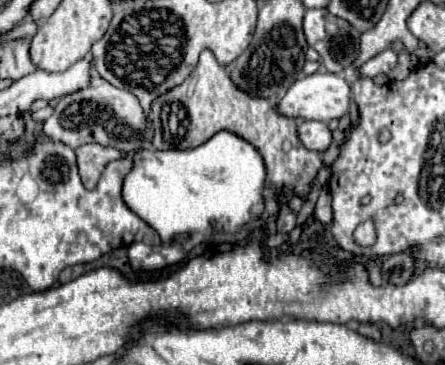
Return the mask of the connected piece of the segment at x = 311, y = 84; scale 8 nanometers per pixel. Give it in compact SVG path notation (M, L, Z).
M312 73L306 75L298 81L294 81L294 85L290 85L290 89L286 91L286 95L278 101L278 113L284 117L292 117L292 119L316 119L316 121L330 121L330 119L340 119L348 107L350 107L350 87L348 83L336 75L336 73Z

